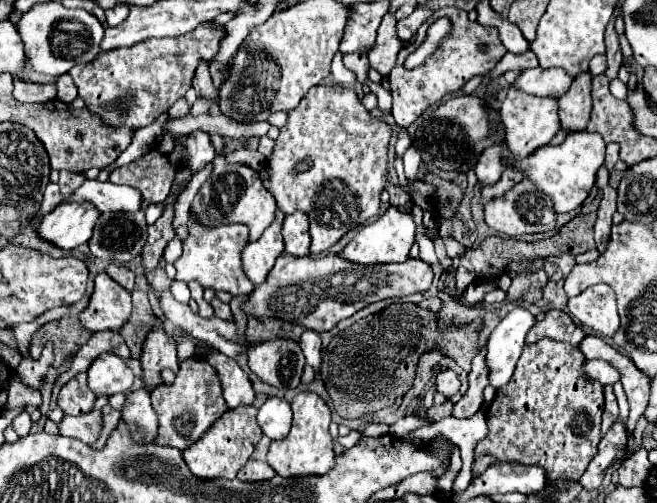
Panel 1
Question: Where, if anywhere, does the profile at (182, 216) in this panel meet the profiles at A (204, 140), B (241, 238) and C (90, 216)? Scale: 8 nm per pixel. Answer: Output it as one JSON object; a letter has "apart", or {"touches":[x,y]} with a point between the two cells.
{"A":{"touches":[201,169]},"B":{"touches":[186,228]},"C":"apart"}

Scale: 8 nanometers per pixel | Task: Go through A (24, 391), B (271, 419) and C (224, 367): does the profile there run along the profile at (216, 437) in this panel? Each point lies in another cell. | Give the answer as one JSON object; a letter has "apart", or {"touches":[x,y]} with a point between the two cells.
{"A":"apart","B":{"touches":[258,422]},"C":{"touches":[240,406]}}

